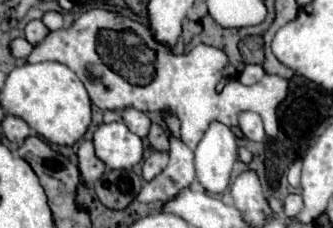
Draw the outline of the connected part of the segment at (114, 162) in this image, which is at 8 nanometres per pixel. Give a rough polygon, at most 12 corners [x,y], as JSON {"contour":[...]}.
{"contour":[[123,122],[101,124],[97,156],[117,170],[143,158],[143,142]]}

